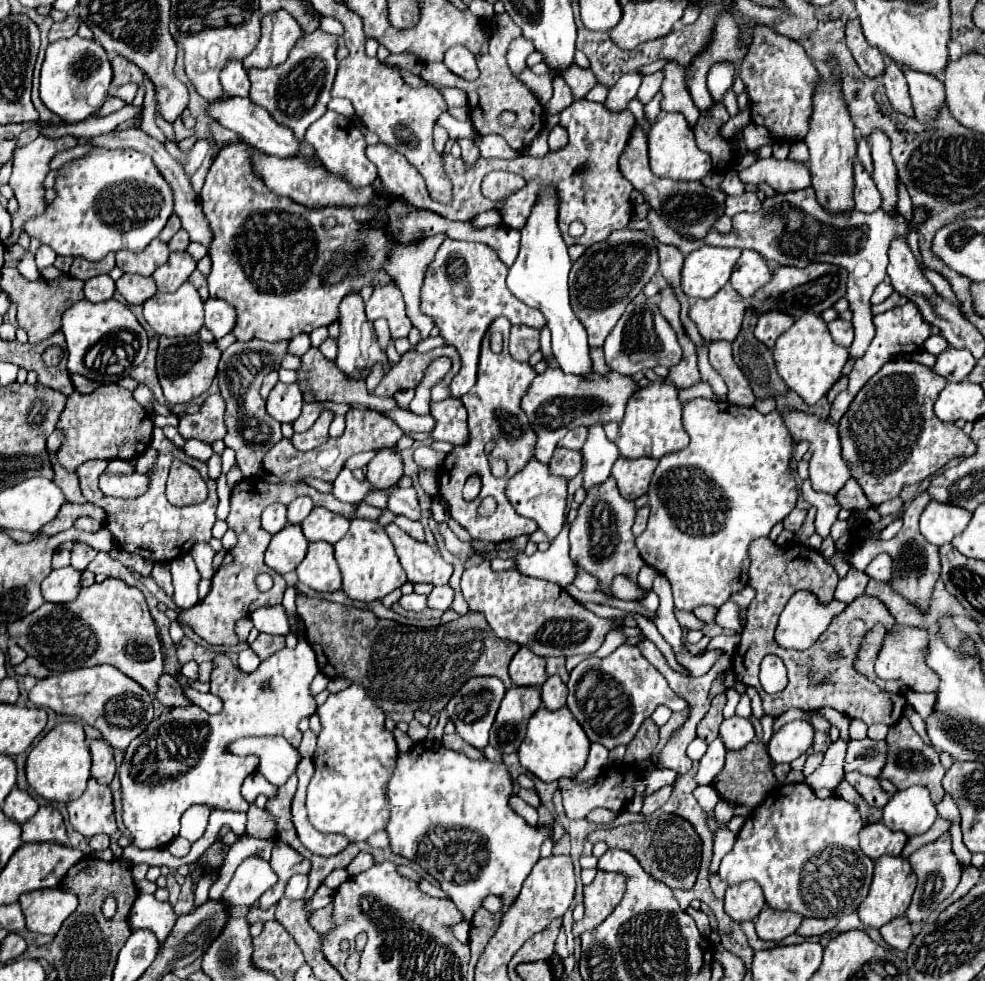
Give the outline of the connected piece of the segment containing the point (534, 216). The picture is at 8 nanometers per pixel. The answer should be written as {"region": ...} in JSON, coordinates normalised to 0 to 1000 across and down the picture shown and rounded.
{"region":[[[553,190],[545,198],[539,220],[529,234],[529,255],[523,269],[517,273],[515,292],[529,308],[549,316],[551,322],[555,324],[555,334],[559,336],[559,357],[565,367],[565,373],[574,381],[598,383],[602,381],[602,371],[598,363],[596,340],[590,328],[586,328],[586,322],[582,320],[578,310],[576,279],[580,275],[580,263],[576,259],[576,251],[565,230],[565,212],[568,212],[565,200],[568,198],[561,190]]]}

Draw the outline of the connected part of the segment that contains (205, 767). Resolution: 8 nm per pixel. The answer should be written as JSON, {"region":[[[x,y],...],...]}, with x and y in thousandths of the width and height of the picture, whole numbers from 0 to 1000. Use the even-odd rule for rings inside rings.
{"region":[[[304,652],[299,661],[283,663],[281,667],[265,675],[263,681],[255,687],[249,687],[241,679],[237,679],[230,669],[218,669],[216,675],[220,681],[214,686],[213,705],[226,714],[226,724],[222,728],[208,728],[208,724],[192,718],[174,722],[172,726],[157,732],[147,744],[147,748],[139,750],[131,758],[125,779],[121,781],[121,793],[125,803],[125,840],[133,850],[135,862],[139,864],[163,864],[172,860],[182,850],[182,834],[192,822],[206,820],[214,822],[214,826],[249,828],[253,820],[245,813],[243,805],[247,795],[261,785],[263,773],[259,770],[236,770],[228,760],[237,756],[237,752],[281,748],[289,751],[297,762],[302,762],[306,756],[306,746],[302,744],[304,734],[320,728],[322,718],[316,709],[316,693],[322,689],[324,681],[320,665],[312,652]],[[269,693],[273,693],[273,699],[265,701]]]}

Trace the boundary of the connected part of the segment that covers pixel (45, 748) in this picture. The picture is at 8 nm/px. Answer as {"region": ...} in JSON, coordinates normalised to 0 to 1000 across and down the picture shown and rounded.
{"region":[[[64,736],[58,738],[52,746],[48,746],[38,760],[27,771],[27,795],[29,801],[48,815],[68,818],[80,813],[86,807],[92,783],[92,769],[90,760],[86,758],[86,746],[82,736]]]}

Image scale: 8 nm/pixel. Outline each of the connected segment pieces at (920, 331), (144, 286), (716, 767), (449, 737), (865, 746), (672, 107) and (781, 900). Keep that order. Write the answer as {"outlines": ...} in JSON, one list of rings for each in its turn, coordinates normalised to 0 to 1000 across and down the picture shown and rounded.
{"outlines":[[[[921,308],[921,310],[917,310],[917,312],[911,312],[911,314],[905,314],[905,316],[901,316],[898,320],[890,320],[890,322],[886,324],[886,328],[888,328],[890,340],[888,340],[886,349],[882,351],[878,363],[872,365],[872,367],[866,371],[866,379],[862,379],[862,393],[860,393],[860,398],[854,400],[854,402],[848,406],[846,414],[844,414],[844,422],[842,422],[842,424],[844,424],[844,430],[846,430],[846,432],[850,432],[850,430],[854,428],[854,422],[858,422],[858,418],[862,416],[862,410],[868,406],[870,398],[874,398],[874,393],[876,393],[888,379],[892,379],[892,375],[894,375],[903,365],[907,365],[907,363],[911,363],[911,361],[927,361],[927,359],[933,359],[935,353],[937,353],[937,349],[939,349],[945,340],[953,340],[951,332],[943,332],[941,328],[935,326],[935,320],[931,320],[931,314],[929,314],[925,308]]],[[[125,279],[117,290],[119,298],[129,306],[129,310],[145,310],[159,298],[155,283],[141,279]]],[[[732,752],[724,754],[716,767],[716,771],[712,773],[710,777],[710,783],[708,783],[708,791],[706,791],[706,797],[712,801],[712,799],[722,799],[724,793],[732,787],[734,779],[736,779],[736,769],[738,769],[738,762],[736,758],[732,756]]],[[[452,748],[448,756],[450,756],[450,760],[452,760],[452,762],[472,767],[476,773],[490,773],[490,767],[488,767],[488,765],[484,765],[484,762],[480,762],[478,758],[474,758],[466,748]]],[[[882,752],[862,754],[860,771],[858,771],[858,787],[874,787],[876,791],[888,791],[894,787],[898,779],[898,756],[888,756]]],[[[683,65],[673,67],[671,96],[673,96],[671,112],[673,114],[691,114],[695,118],[695,122],[699,122],[697,126],[704,133],[710,122],[710,112],[693,88],[693,71],[691,69],[687,69]]],[[[817,797],[789,801],[779,809],[773,822],[758,832],[744,866],[732,877],[730,893],[736,901],[756,897],[771,899],[779,922],[787,928],[811,930],[817,936],[854,936],[872,926],[872,919],[880,913],[886,895],[886,877],[874,871],[872,864],[874,844],[876,836],[868,820],[852,811],[834,815]]]]}

